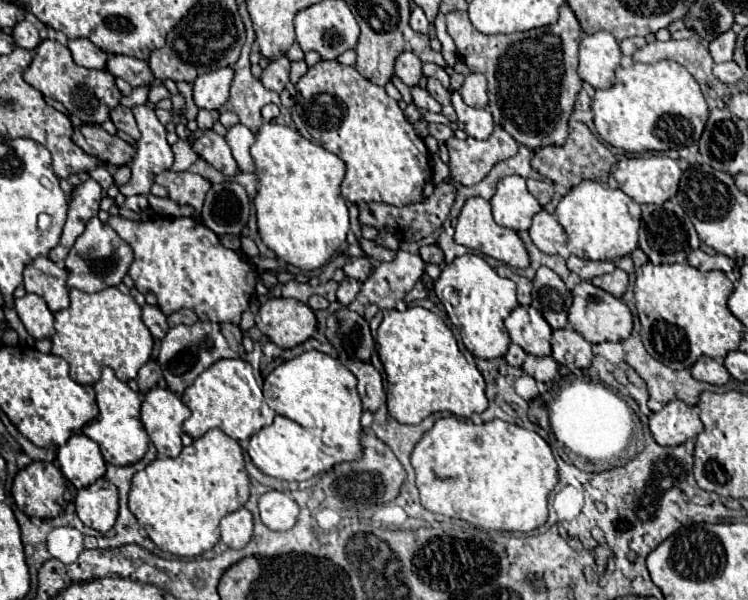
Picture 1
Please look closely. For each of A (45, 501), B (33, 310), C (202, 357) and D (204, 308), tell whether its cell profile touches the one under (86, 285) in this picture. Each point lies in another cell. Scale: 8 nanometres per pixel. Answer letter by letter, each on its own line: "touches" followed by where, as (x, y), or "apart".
A: apart
B: apart
C: apart
D: touches (125, 242)

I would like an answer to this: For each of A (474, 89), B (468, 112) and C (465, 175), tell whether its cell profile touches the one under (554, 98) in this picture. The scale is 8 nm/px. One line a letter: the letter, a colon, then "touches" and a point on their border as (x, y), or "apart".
A: touches (486, 85)
B: touches (491, 114)
C: touches (508, 132)

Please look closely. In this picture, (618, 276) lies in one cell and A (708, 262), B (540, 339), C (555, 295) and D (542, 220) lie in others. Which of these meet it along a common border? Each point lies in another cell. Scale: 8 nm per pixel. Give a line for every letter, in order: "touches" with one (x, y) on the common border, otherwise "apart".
A: apart
B: apart
C: apart
D: apart

